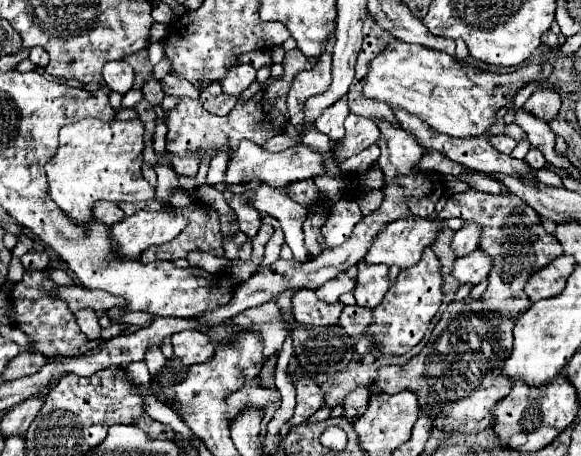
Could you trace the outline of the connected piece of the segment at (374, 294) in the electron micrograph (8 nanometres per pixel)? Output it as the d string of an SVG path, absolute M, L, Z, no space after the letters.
M363 261L357 265L359 275L357 275L357 285L355 285L355 299L357 305L375 309L385 293L389 291L389 267L385 265L365 265Z

